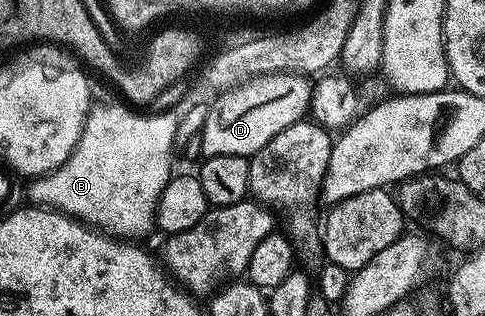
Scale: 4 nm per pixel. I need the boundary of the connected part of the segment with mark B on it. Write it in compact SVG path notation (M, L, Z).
M91 107L74 153L56 171L29 181L35 205L65 212L114 238L138 238L134 236L155 227L158 199L172 175L170 152L175 151L178 116L170 112L141 116L141 111L125 107Z

